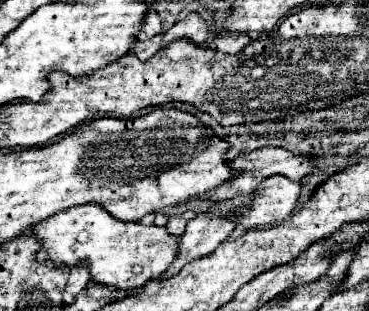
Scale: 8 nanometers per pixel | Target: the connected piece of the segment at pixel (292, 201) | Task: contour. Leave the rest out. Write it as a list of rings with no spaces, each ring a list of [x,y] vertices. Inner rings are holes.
[[[283,175],[267,177],[259,189],[255,189],[255,199],[249,209],[239,209],[241,225],[245,229],[267,227],[283,223],[293,215],[301,195],[301,183],[295,183]]]

